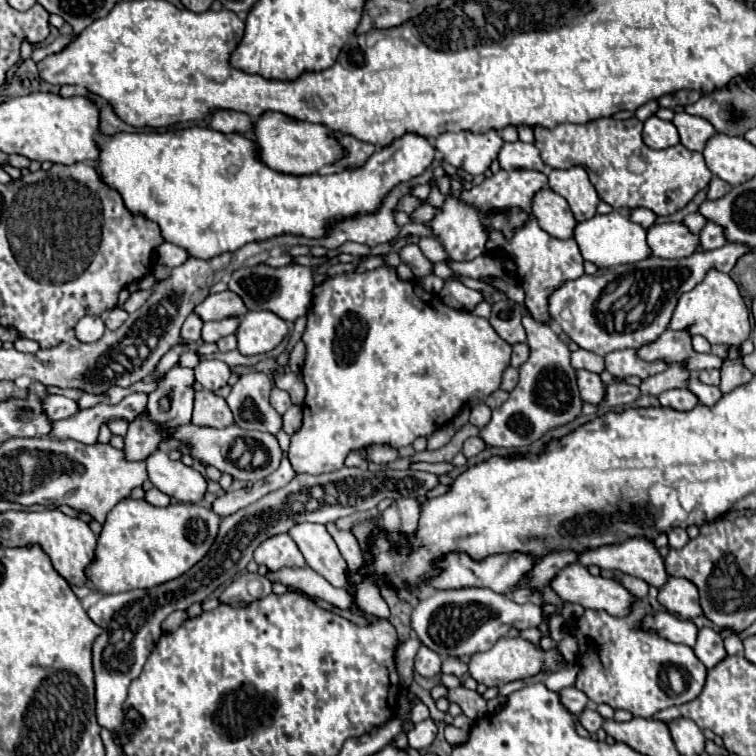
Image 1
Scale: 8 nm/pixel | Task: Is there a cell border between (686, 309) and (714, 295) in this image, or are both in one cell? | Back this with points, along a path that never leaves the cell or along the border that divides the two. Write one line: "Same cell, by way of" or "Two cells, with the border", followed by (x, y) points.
Same cell, by way of (686, 310)

